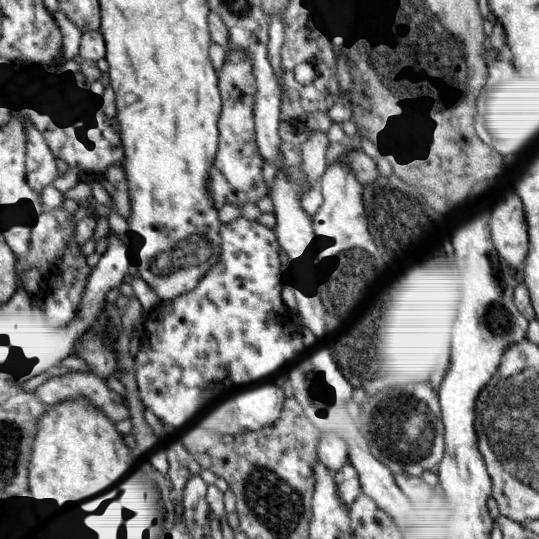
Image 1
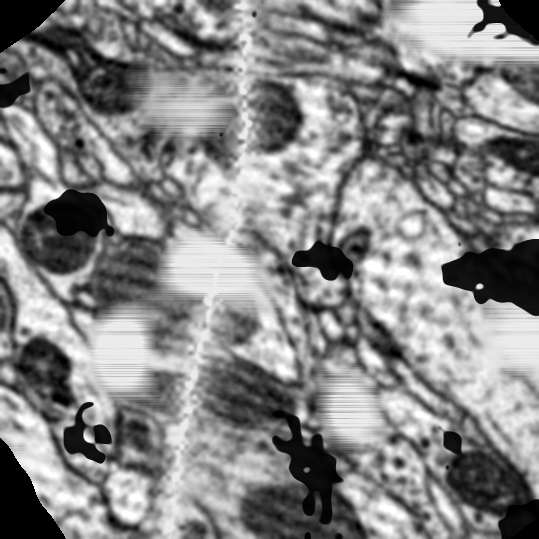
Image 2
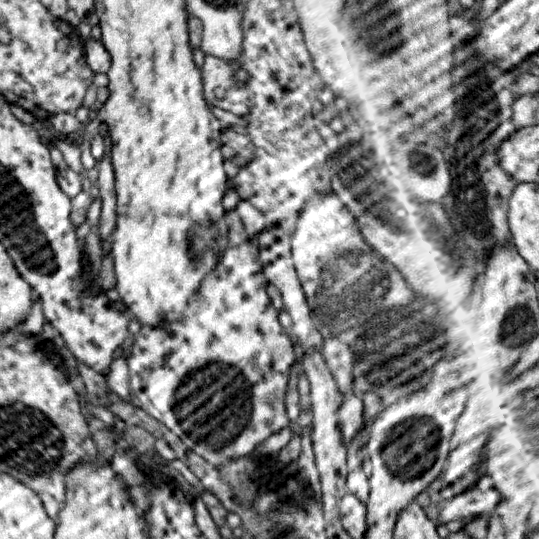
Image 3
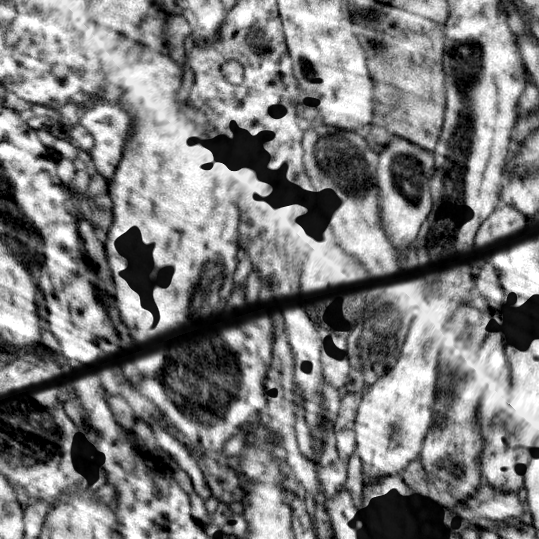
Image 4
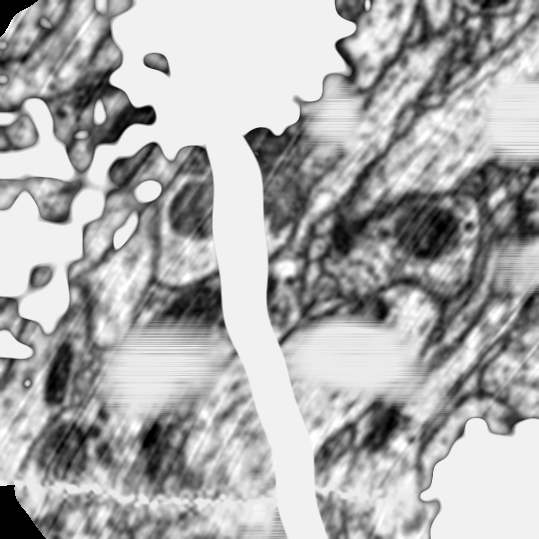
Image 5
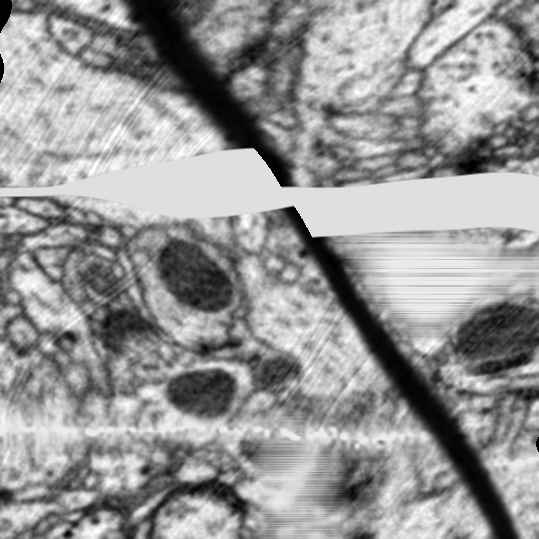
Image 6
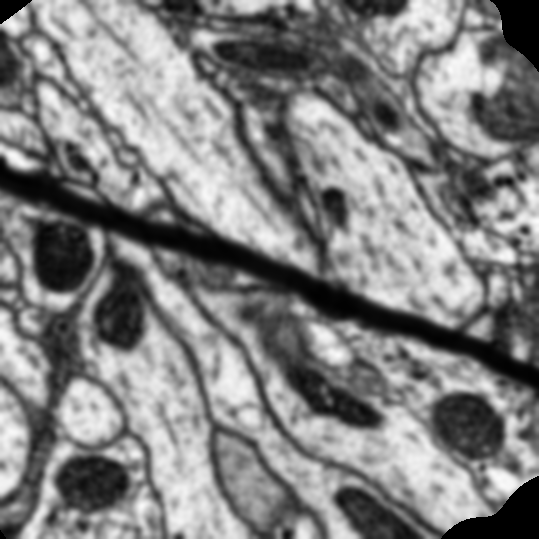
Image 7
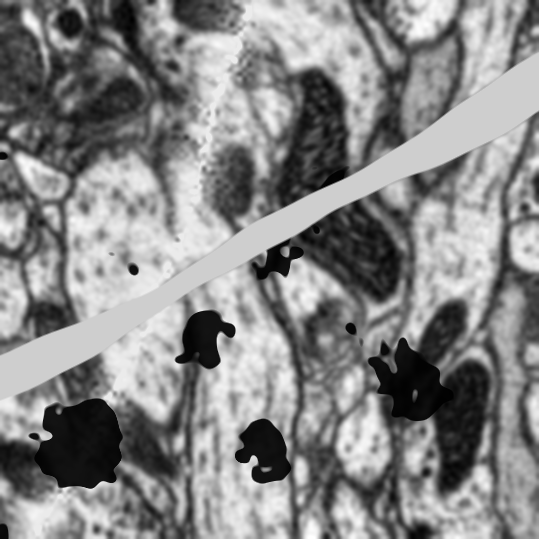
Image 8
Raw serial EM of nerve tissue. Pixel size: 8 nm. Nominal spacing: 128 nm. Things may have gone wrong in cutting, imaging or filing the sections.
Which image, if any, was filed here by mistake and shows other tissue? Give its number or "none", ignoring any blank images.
6

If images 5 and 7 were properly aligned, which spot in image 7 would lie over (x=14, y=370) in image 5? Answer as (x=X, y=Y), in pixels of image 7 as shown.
(x=347, y=464)

